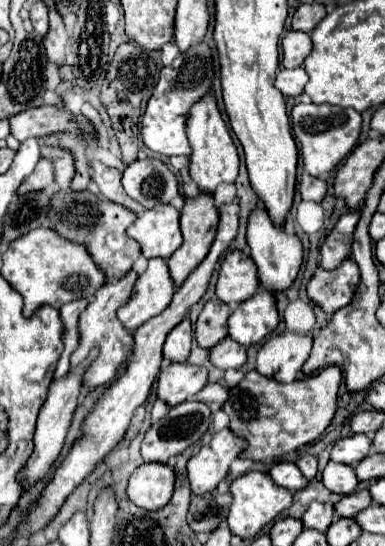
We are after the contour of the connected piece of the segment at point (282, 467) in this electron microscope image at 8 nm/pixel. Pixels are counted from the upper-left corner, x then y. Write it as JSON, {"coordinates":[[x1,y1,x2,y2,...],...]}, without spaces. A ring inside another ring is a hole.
{"coordinates":[[287,461,275,463,273,469,269,471,269,475,277,485,287,487,291,493,307,487,307,479,303,477,303,473,299,473,299,467,295,463,287,463],[301,485,305,485,305,487,301,487]]}

